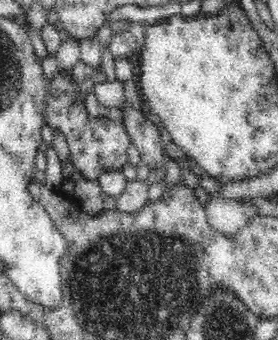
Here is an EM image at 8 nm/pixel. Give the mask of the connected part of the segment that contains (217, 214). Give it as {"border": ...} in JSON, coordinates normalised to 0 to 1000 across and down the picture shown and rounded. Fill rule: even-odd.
{"border":[[[759,576],[741,594],[748,659],[770,676],[806,679],[806,688],[842,688],[871,665],[888,662],[921,632],[924,618],[896,603],[892,588],[842,582],[781,582]]]}

